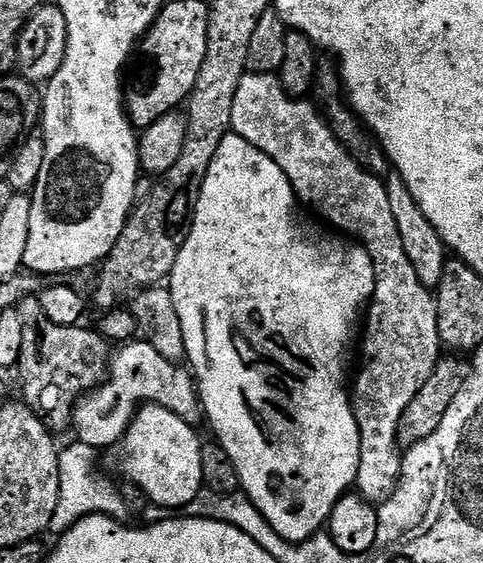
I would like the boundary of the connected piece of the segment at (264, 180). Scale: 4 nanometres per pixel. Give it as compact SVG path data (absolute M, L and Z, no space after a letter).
M229 132L218 144L218 152L214 152L214 160L210 160L210 172L206 172L206 184L202 184L202 192L198 196L196 211L192 213L192 227L188 233L186 244L182 244L182 252L178 252L178 260L174 264L167 289L174 296L174 309L178 311L178 321L182 324L182 340L187 365L198 383L199 400L206 422L212 425L220 447L230 456L234 468L240 477L240 490L248 495L261 516L269 522L282 540L299 543L321 533L325 529L332 509L340 498L355 487L362 448L360 447L360 429L354 416L349 387L344 387L344 349L352 342L352 329L362 318L362 311L372 301L372 293L376 287L374 264L366 252L366 248L355 240L332 234L315 234L304 227L302 219L296 215L298 199L296 189L290 184L286 172L266 156L250 140L242 140L242 136Z

